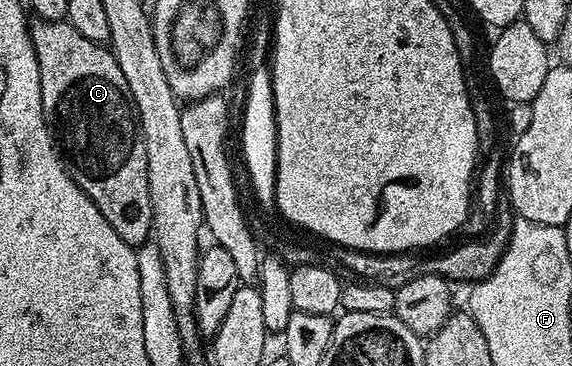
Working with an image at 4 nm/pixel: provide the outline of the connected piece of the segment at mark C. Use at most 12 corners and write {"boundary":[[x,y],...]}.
{"boundary":[[30,31],[68,175],[127,245],[153,233],[145,143],[106,44]]}

